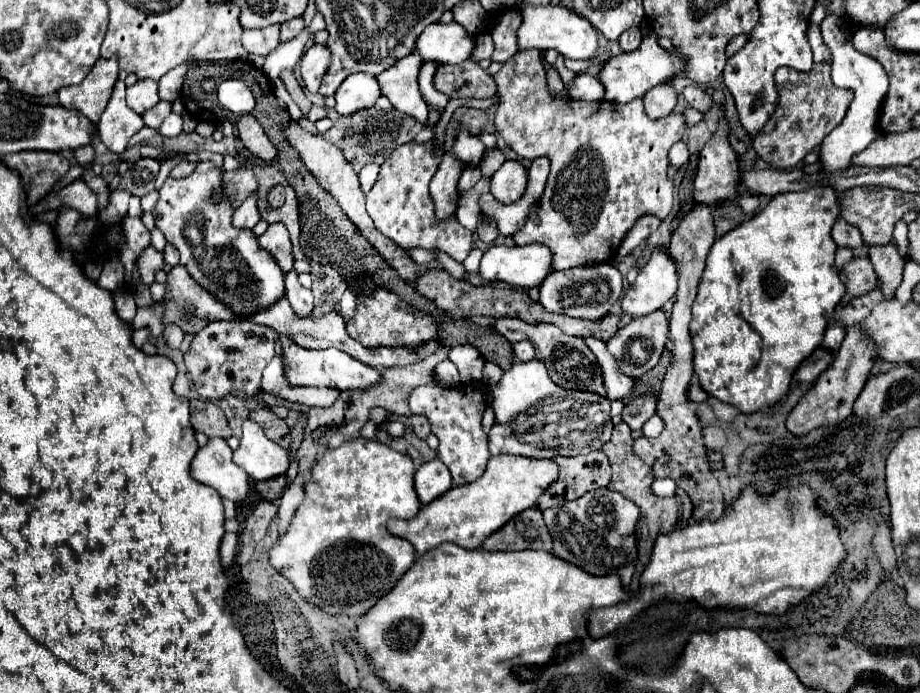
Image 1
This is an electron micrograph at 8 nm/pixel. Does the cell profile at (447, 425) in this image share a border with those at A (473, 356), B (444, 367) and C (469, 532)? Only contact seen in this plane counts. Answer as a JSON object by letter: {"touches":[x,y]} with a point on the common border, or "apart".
{"A":{"touches":[471,383]},"B":{"touches":[448,386]},"C":{"touches":[477,478]}}

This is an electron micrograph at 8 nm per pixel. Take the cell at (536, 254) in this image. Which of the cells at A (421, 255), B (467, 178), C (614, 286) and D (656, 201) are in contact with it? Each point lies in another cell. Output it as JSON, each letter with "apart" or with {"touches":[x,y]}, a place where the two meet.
{"A":"apart","B":"apart","C":{"touches":[544,278]},"D":{"touches":[541,245]}}

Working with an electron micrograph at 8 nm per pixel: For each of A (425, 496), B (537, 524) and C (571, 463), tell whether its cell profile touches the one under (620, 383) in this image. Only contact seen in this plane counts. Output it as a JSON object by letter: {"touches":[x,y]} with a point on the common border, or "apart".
{"A":"apart","B":"apart","C":"apart"}

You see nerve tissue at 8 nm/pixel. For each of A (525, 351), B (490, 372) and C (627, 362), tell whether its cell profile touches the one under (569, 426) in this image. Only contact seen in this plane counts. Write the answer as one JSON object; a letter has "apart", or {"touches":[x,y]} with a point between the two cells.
{"A":{"touches":[525,360]},"B":{"touches":[497,382]},"C":"apart"}

